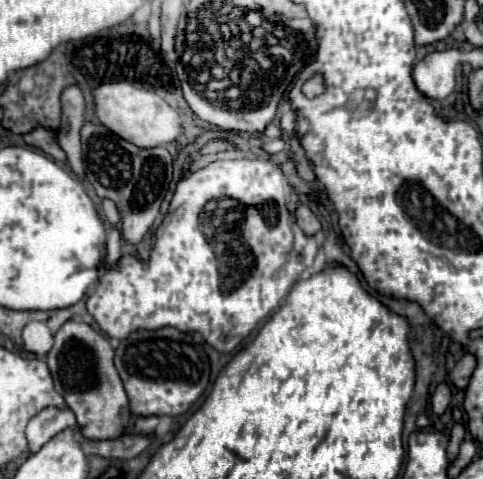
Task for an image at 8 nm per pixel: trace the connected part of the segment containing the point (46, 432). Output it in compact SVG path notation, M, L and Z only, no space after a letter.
M43 409L27 425L25 437L29 441L29 451L37 453L49 439L61 431L75 425L75 415L71 409Z

